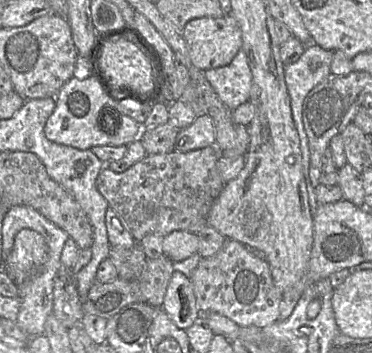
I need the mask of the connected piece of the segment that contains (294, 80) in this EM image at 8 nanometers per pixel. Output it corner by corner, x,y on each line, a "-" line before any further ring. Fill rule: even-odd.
310,43
306,45
306,48
301,57
298,59
298,61
284,66
285,83
290,97
292,117
300,140
303,173
305,174
305,177
309,178
310,151
307,134
305,132
302,121
303,102
308,93
331,74
330,65
333,56
333,51
323,49
322,47
316,44

